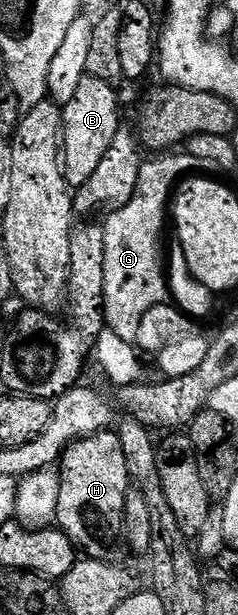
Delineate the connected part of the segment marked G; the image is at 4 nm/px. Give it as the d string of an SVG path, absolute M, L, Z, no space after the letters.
M184 151L154 157L157 157L154 161L146 160L142 164L131 201L122 210L108 214L103 221L105 323L120 339L132 343L135 342L140 320L147 311L170 300L167 265L163 260L167 249L164 244L161 246L165 237L165 221L167 225L171 198L179 182L186 175L200 174L203 169L199 159L191 159Z

